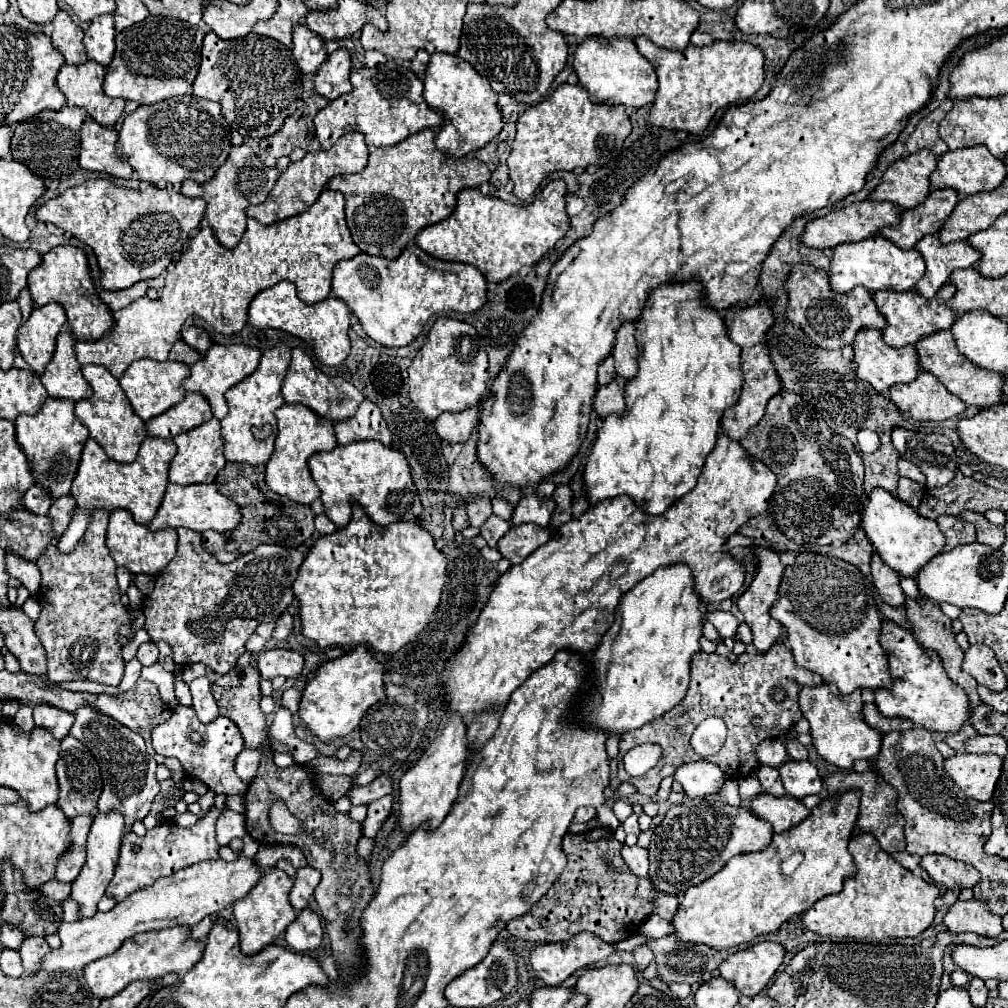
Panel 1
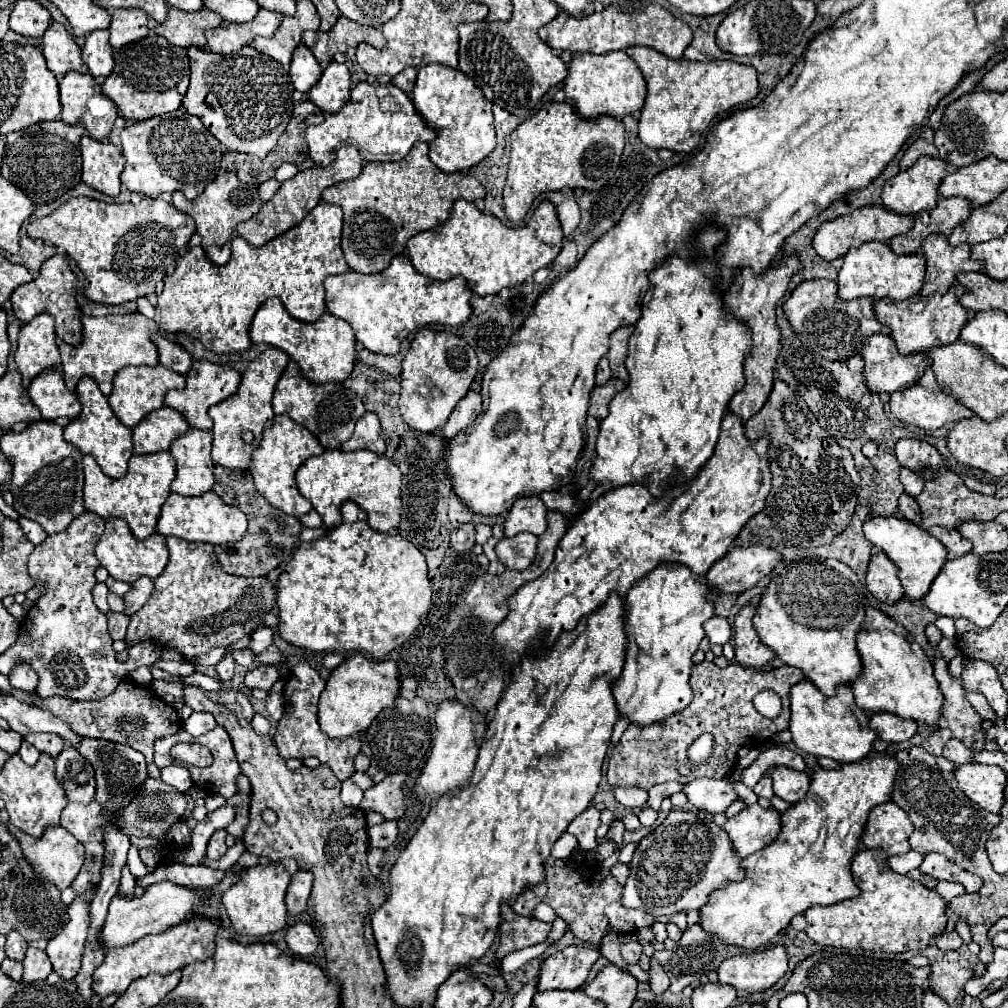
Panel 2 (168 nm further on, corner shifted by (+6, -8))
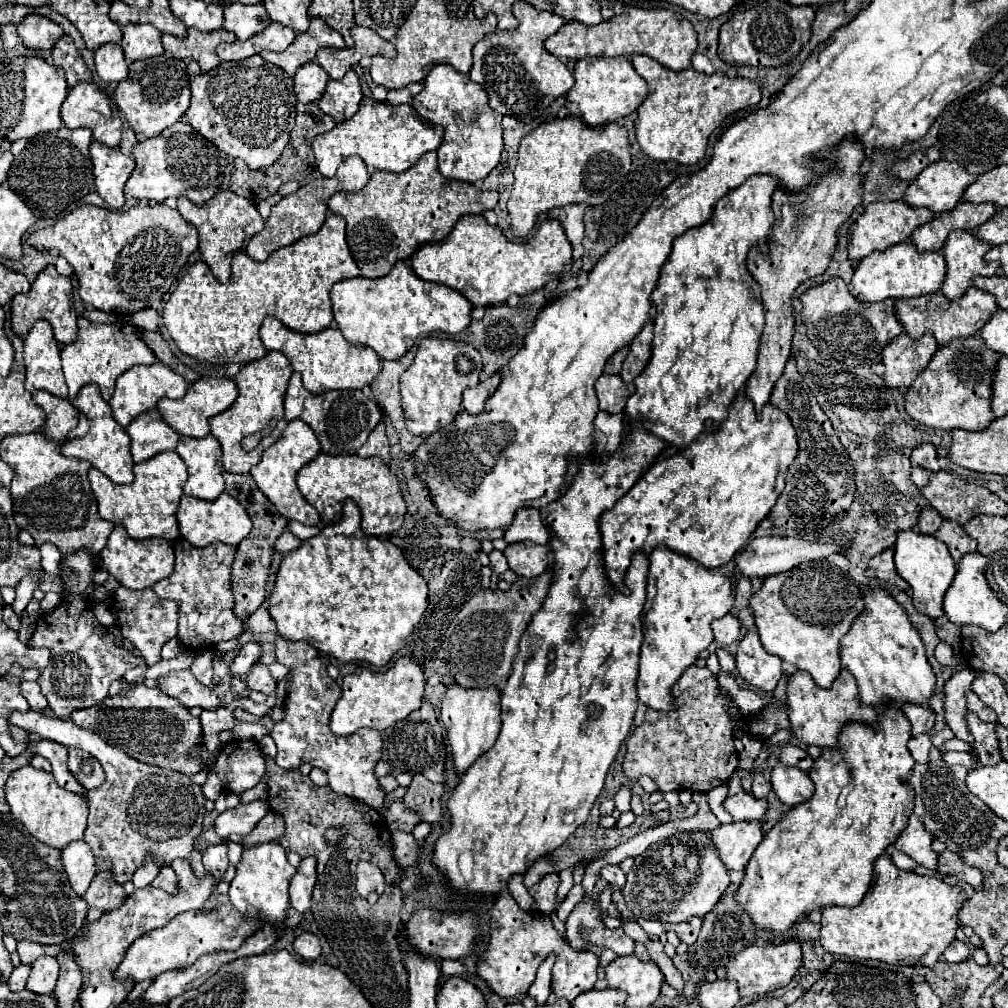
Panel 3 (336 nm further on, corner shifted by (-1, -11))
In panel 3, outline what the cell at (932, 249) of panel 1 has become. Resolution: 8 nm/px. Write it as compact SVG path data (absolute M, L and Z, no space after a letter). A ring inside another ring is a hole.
M954 230L944 246L944 258L948 264L948 274L942 286L942 294L950 300L964 296L974 276L984 272L984 254L992 248L974 236L970 230Z

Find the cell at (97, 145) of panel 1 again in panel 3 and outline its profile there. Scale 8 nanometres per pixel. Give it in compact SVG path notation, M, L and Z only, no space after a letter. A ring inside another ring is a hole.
M92 142L90 146L96 192L110 208L120 208L124 204L124 184L134 170L134 160L116 148Z

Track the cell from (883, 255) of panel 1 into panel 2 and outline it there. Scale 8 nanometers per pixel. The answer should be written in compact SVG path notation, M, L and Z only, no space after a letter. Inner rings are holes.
M869 241L857 249L849 249L849 253L843 257L843 265L837 275L837 285L839 285L837 295L847 301L859 299L859 297L873 297L873 299L889 297L893 301L903 301L901 293L905 293L903 297L909 299L921 291L923 283L925 283L925 257L923 255L917 255L917 253L895 255L885 243Z

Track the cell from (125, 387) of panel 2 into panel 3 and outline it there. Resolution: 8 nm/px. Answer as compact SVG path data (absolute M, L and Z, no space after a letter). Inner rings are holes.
M156 362L154 366L132 366L128 368L124 374L118 376L116 380L116 388L114 388L114 394L110 398L110 408L112 408L112 414L114 414L114 420L126 428L136 416L140 416L142 412L148 412L152 408L156 408L158 400L162 398L182 398L188 390L188 384L182 376L178 376L176 372L172 372L168 366Z

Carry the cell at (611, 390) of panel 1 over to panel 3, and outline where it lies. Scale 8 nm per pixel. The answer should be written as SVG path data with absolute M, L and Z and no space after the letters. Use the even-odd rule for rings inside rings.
M602 374L596 384L600 410L608 414L620 414L626 400L634 394L634 384L626 384L618 374Z

